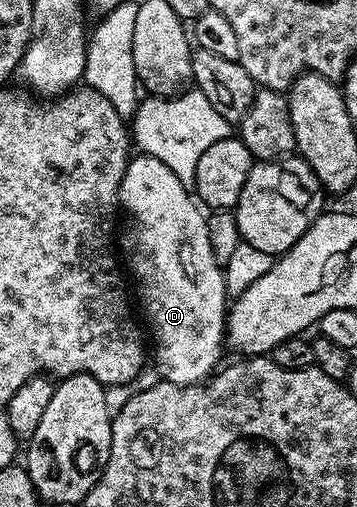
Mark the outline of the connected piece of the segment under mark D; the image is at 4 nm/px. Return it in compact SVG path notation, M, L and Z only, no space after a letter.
M145 154L135 155L126 165L118 202L126 211L120 252L130 259L138 300L154 335L153 363L167 384L200 384L219 367L222 336L224 340L228 332L226 277L214 262L208 230L200 226L203 209L160 158Z

